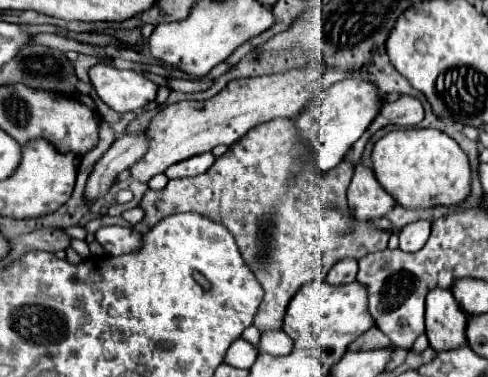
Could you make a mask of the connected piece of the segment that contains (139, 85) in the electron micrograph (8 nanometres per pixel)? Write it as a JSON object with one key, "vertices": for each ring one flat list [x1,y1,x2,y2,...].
{"vertices":[[98,63,88,71,88,75,98,97,118,113,142,109,146,103,156,99,158,85,142,73]]}

